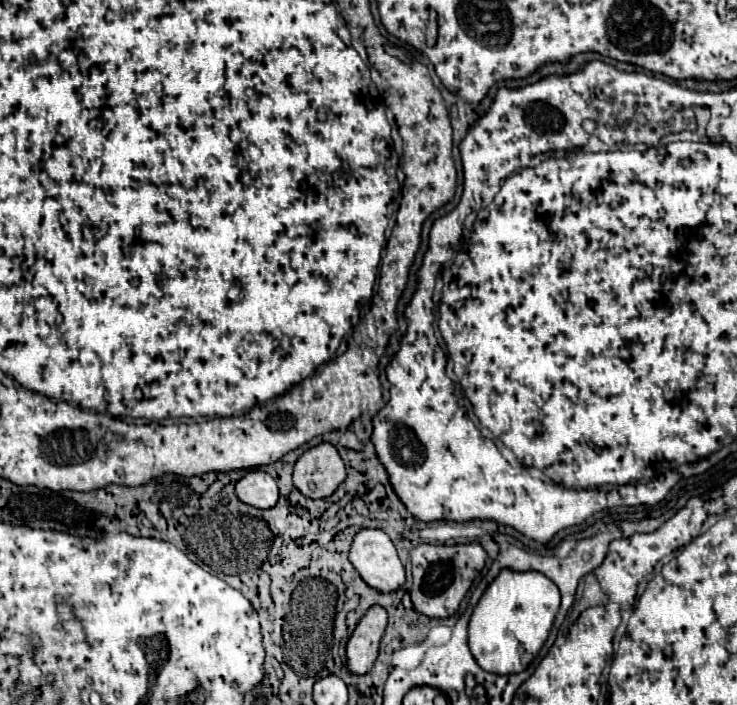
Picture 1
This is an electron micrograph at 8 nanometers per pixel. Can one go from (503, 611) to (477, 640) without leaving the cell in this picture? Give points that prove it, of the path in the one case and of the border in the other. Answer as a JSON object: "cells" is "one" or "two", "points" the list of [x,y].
{"cells":"one","points":[[494,629]]}

